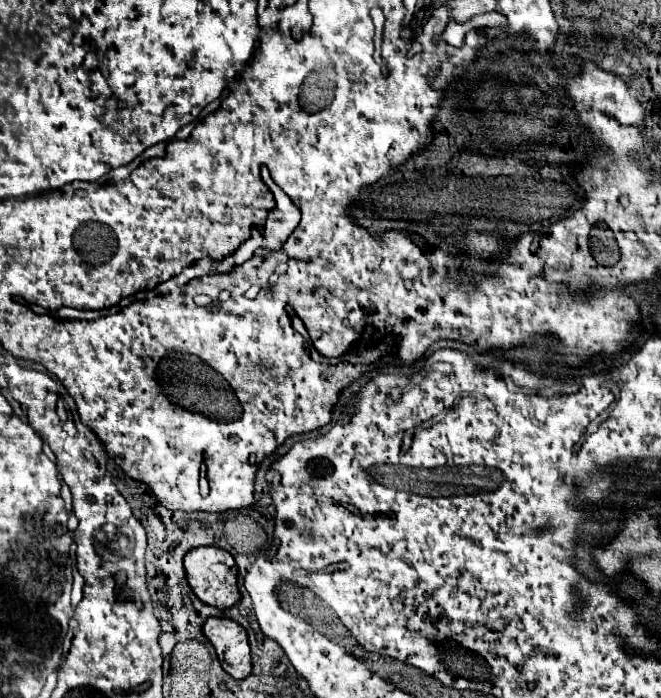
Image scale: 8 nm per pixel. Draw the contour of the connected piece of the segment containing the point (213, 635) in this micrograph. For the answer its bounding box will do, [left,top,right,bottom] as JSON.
[203,617,251,679]

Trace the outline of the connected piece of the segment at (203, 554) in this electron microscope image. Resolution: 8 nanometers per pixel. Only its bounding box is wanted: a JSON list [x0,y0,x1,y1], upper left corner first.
[185,547,241,609]

